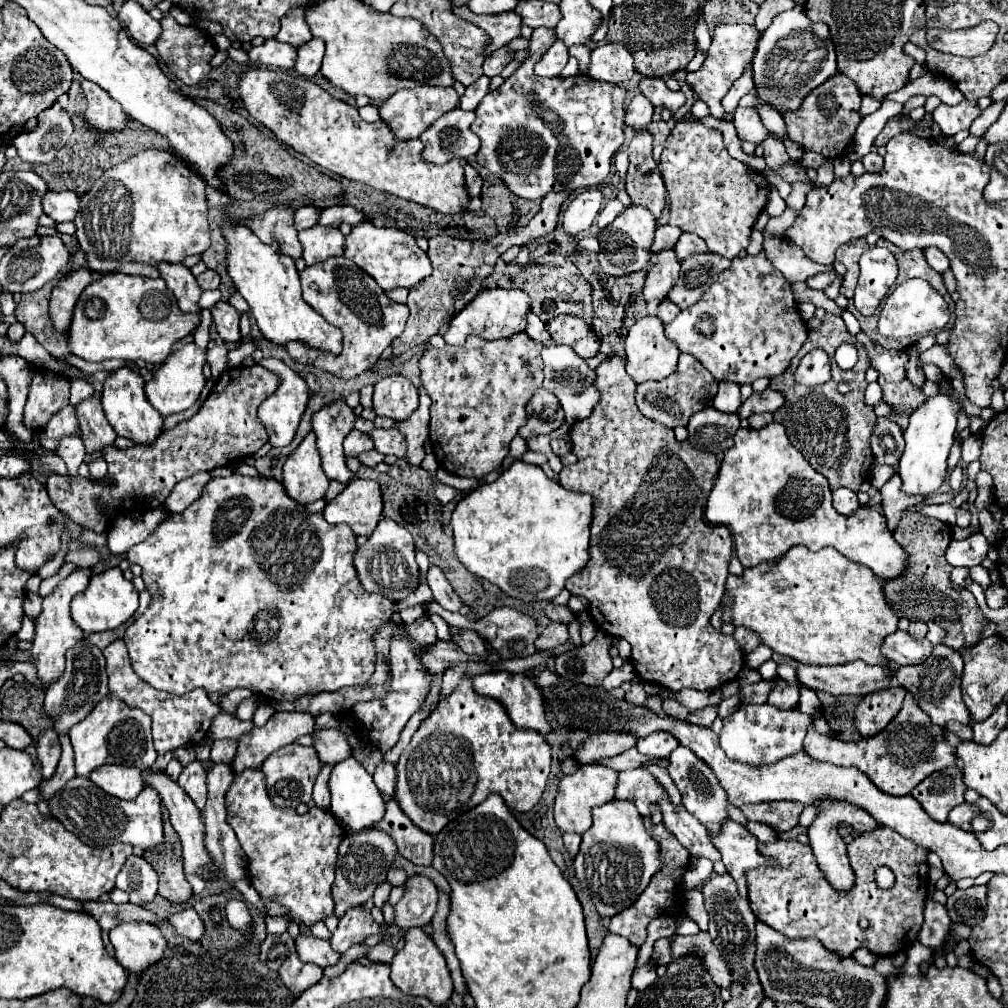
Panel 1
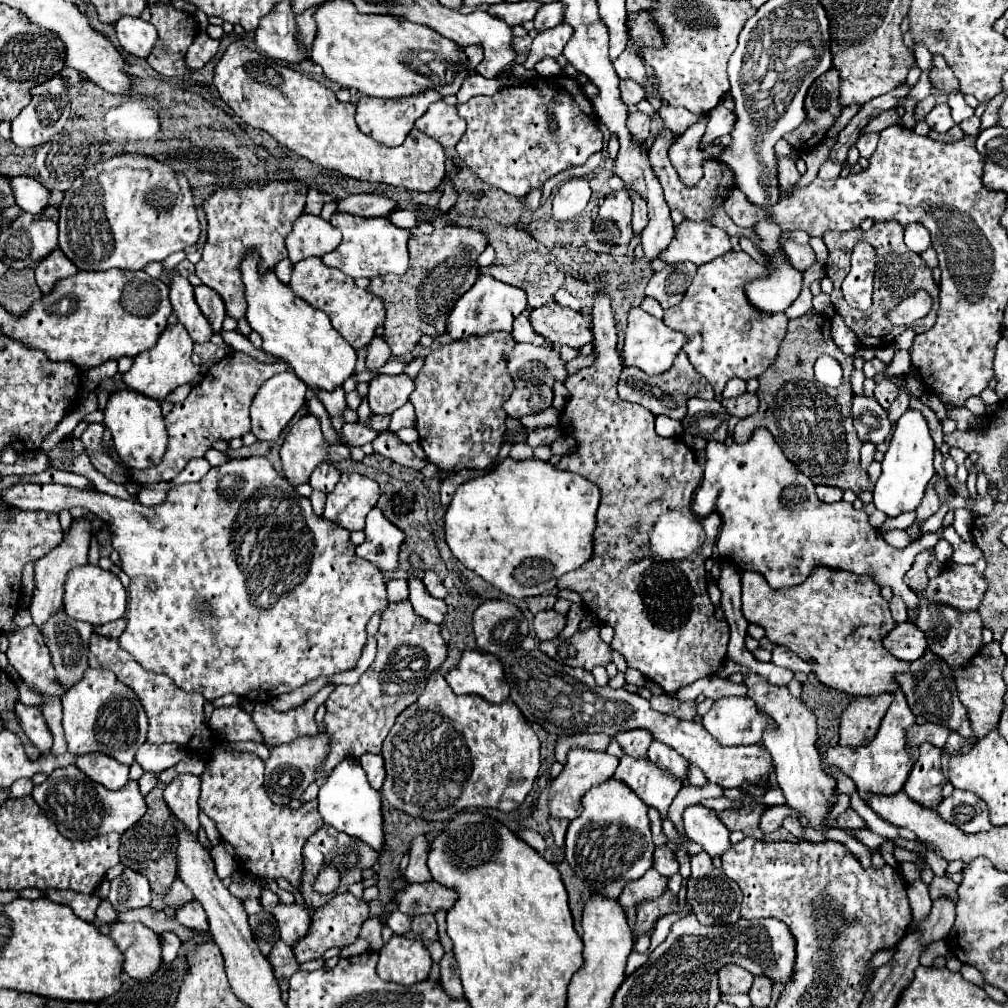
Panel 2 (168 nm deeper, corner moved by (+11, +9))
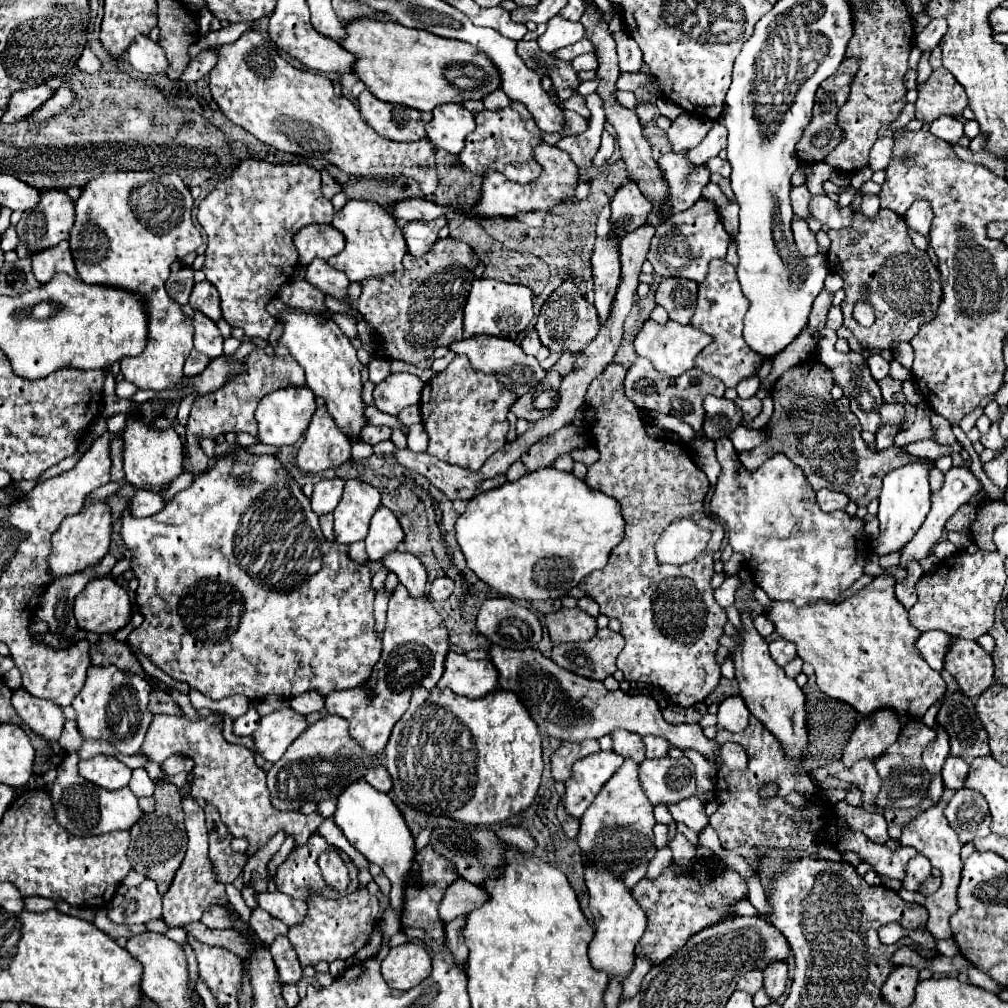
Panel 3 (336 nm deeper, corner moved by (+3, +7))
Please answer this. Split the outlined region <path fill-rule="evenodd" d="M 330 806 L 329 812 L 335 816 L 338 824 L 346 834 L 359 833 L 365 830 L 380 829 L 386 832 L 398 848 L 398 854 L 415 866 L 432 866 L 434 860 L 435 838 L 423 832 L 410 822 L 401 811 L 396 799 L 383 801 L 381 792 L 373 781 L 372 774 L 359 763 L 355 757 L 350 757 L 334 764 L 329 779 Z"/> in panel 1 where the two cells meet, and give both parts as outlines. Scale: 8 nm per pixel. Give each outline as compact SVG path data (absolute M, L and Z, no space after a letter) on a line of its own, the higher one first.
M355 757L334 764L329 779L329 791L329 812L335 816L346 834L378 829L378 823L385 816L386 802L383 801L381 792L373 781L372 774L369 774Z
M396 799L386 802L385 816L378 823L394 841L398 854L415 866L432 866L435 838L410 822L401 811Z

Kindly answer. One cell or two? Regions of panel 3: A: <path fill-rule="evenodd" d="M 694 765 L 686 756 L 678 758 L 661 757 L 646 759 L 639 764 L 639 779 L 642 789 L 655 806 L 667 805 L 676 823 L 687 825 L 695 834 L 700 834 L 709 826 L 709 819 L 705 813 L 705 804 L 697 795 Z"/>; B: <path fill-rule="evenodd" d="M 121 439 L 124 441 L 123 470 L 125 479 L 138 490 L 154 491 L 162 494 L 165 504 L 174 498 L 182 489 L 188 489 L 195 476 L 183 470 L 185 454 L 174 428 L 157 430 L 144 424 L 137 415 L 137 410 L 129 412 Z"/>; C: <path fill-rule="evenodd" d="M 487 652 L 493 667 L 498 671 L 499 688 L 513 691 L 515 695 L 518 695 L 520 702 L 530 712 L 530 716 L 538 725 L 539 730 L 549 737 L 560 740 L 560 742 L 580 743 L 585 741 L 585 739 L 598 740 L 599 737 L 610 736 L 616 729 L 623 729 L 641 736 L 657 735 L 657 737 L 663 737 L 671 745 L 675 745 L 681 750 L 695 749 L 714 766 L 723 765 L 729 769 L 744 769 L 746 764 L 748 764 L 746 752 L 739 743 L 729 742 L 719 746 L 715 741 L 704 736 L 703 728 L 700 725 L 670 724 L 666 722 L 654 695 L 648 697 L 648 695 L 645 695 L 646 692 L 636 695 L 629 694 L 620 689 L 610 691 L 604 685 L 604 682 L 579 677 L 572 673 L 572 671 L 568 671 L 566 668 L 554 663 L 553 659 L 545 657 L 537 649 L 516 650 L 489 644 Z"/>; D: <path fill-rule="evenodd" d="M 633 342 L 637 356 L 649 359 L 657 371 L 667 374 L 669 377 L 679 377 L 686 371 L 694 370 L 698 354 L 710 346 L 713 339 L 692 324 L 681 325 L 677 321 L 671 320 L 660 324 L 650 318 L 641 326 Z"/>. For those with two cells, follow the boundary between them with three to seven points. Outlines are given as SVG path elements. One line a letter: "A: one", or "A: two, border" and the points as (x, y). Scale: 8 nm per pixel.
A: two, border (695, 796), (685, 796), (675, 802), (671, 802), (667, 806)
B: two, border (183, 470), (172, 482), (162, 493)
C: one
D: one

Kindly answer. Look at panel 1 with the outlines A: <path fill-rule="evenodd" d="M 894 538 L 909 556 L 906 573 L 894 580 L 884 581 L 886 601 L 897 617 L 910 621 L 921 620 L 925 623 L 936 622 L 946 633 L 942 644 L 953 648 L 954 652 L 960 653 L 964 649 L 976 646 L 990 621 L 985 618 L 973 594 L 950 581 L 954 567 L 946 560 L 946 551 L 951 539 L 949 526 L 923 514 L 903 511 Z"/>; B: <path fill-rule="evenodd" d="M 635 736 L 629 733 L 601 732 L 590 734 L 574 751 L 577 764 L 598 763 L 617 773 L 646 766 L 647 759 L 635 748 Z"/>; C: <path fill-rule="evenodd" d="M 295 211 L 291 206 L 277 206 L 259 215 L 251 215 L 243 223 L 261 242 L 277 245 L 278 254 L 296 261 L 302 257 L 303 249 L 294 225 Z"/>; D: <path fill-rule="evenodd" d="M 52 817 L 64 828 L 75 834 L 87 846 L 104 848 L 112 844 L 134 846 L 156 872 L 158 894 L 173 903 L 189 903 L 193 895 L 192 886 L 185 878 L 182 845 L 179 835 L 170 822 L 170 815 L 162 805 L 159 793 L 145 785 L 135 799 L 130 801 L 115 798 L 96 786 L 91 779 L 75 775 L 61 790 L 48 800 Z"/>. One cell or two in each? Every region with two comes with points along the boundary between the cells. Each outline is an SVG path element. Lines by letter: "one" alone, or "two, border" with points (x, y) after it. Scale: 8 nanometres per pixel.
A: one
B: two, border (634, 746), (632, 745), (611, 758), (603, 758), (597, 762)
C: one
D: two, border (163, 806), (161, 808), (162, 841), (155, 847), (139, 852)

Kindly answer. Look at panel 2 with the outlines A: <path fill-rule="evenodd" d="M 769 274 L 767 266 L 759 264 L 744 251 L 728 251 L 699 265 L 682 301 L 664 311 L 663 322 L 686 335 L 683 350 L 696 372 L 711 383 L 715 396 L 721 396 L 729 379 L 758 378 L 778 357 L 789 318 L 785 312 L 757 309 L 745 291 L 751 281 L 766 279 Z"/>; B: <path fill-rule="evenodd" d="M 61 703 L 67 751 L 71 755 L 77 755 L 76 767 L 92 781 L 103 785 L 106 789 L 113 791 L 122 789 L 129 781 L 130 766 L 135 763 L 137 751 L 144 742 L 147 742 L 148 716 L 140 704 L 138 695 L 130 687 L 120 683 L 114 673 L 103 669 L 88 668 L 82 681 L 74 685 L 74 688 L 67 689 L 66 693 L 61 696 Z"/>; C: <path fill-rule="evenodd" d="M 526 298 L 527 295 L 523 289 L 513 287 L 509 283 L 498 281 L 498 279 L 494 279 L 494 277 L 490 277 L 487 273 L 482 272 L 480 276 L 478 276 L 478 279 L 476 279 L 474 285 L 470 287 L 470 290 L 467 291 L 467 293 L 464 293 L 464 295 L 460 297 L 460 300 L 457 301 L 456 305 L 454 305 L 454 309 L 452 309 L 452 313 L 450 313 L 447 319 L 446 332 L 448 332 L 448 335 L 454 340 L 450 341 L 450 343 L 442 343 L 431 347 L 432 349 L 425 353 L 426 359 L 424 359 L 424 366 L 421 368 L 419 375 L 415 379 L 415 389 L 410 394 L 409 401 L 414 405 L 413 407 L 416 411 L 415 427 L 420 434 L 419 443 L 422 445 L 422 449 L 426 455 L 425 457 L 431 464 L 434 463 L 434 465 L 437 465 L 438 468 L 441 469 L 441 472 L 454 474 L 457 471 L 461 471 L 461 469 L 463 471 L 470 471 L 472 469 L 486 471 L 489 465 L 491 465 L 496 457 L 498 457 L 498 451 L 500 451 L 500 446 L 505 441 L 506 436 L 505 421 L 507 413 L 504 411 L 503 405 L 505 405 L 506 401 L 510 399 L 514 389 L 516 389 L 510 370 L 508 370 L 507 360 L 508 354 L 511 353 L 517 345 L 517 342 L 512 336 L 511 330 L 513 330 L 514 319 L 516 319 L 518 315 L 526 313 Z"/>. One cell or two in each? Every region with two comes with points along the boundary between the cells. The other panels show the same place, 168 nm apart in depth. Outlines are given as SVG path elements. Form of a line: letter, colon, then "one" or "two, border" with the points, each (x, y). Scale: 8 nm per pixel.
A: one
B: two, border (77, 756), (89, 752), (103, 752), (129, 766)
C: two, border (510, 332), (500, 330), (481, 334), (475, 333), (454, 340)

